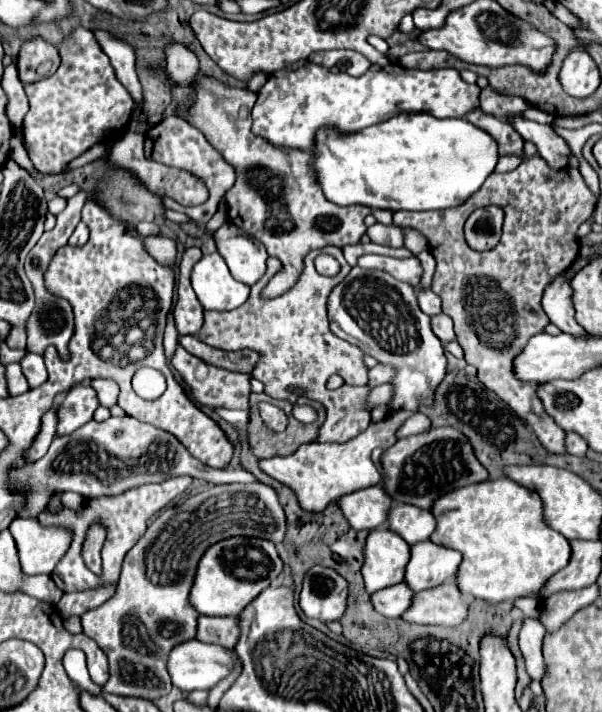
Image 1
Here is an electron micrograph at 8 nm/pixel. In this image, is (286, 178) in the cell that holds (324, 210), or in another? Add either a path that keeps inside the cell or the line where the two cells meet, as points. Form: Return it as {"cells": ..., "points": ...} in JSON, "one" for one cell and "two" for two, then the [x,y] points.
{"cells":"one","points":[[311,204],[302,197]]}

